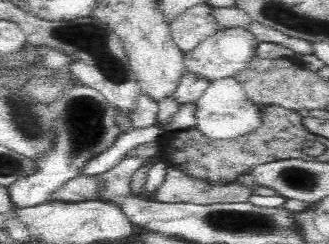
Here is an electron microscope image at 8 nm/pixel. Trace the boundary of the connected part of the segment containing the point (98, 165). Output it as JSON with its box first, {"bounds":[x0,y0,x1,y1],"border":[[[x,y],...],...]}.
{"bounds":[80,123,166,175],"border":[[[158,123],[144,129],[133,129],[120,135],[110,149],[94,157],[80,171],[80,175],[102,175],[118,165],[137,145],[157,142],[166,133]]]}

